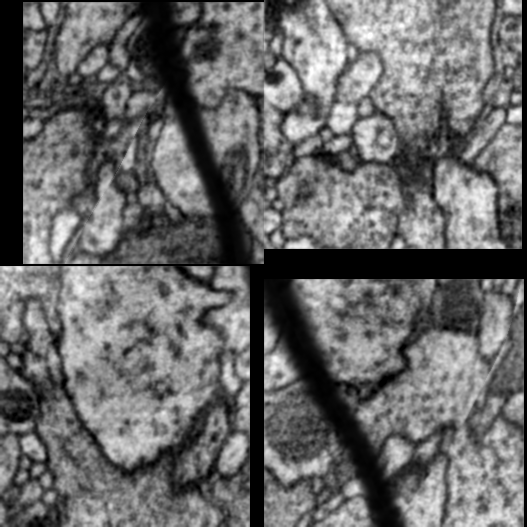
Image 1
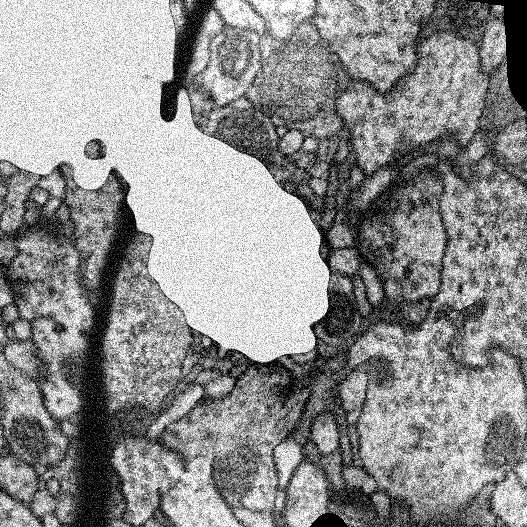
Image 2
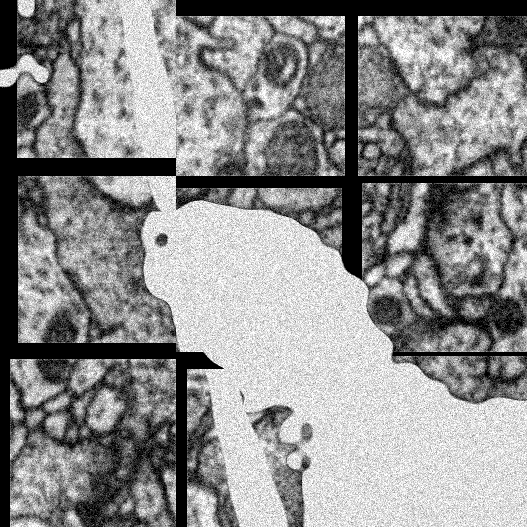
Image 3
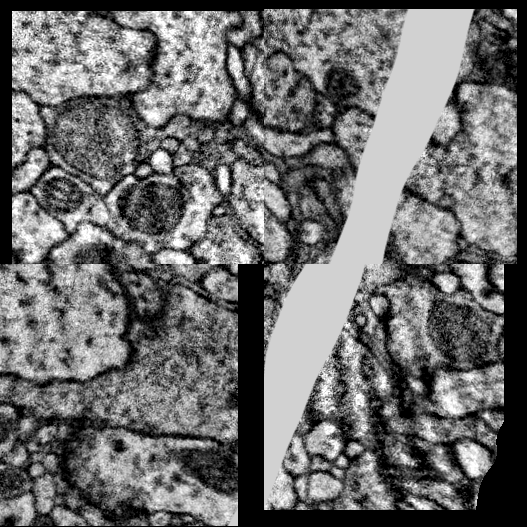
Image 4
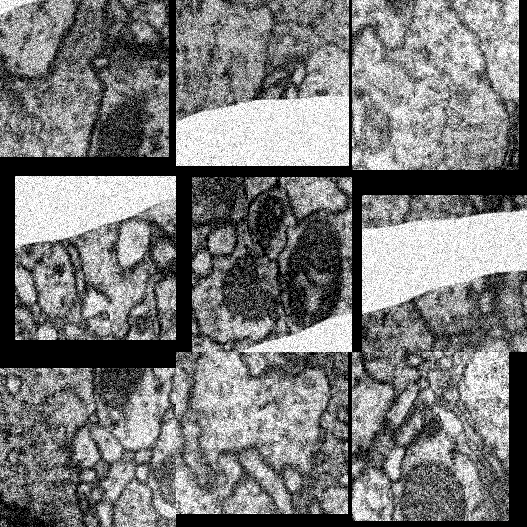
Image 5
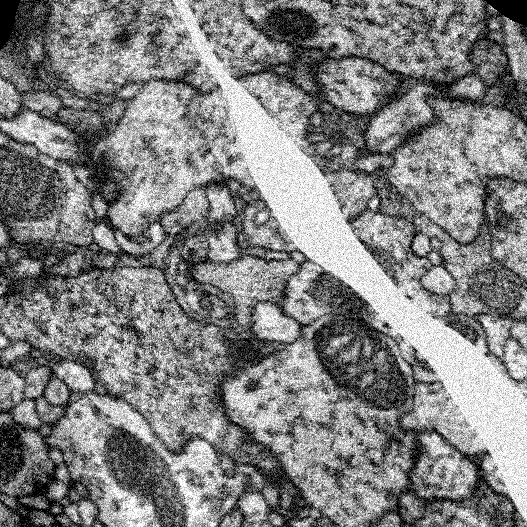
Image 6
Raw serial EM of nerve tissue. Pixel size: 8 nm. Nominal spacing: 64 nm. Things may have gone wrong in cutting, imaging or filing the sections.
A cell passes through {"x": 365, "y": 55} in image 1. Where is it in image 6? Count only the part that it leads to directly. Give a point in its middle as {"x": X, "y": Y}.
{"x": 57, "y": 392}

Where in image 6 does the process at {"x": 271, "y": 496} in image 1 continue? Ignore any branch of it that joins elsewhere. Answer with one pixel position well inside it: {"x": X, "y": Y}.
{"x": 251, "y": 279}

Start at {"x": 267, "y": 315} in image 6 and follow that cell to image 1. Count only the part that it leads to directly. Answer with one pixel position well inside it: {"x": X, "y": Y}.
{"x": 229, "y": 460}

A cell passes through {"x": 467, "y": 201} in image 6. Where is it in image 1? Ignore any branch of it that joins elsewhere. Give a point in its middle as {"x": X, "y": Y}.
{"x": 441, "y": 388}

